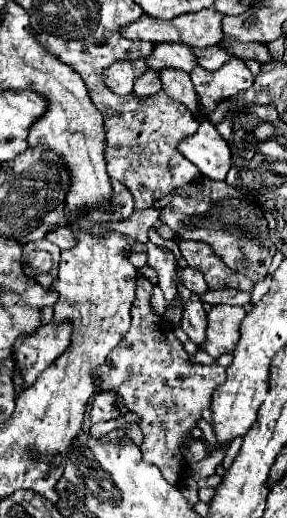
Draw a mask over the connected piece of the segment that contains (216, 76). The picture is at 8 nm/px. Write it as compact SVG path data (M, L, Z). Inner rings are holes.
M237 57L227 61L227 65L215 73L207 73L205 69L195 67L191 71L191 81L199 97L199 121L207 119L221 101L253 87L251 71Z

